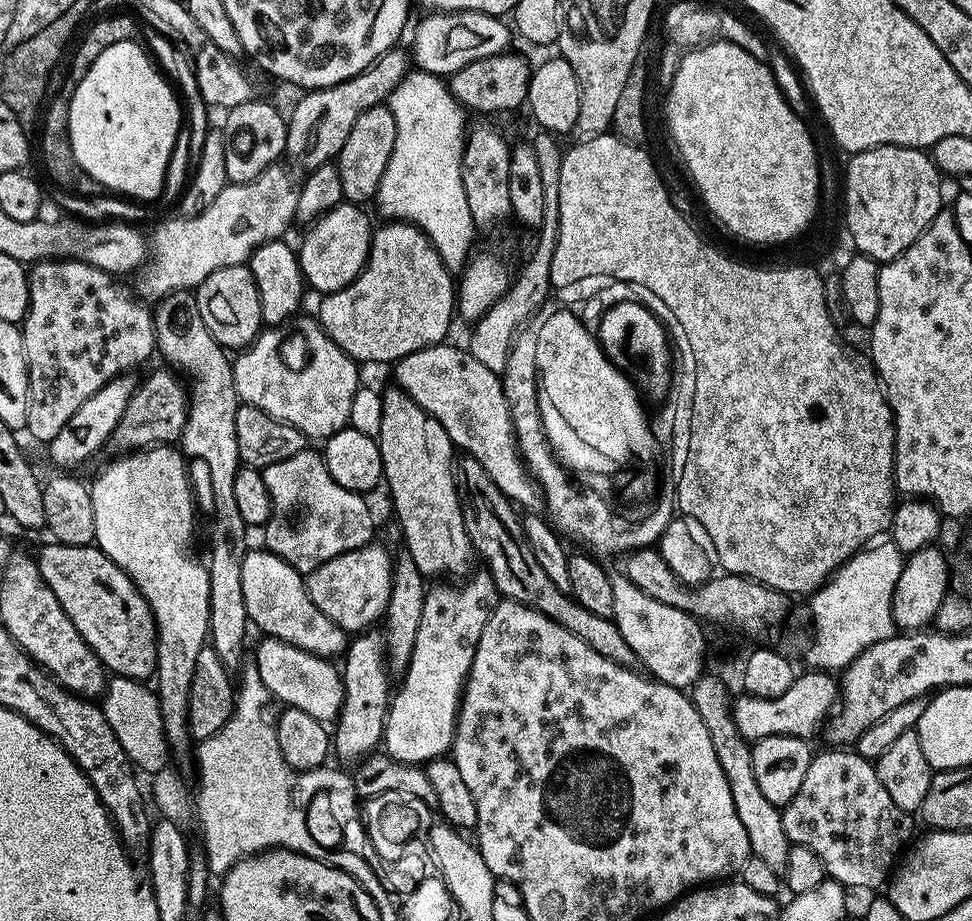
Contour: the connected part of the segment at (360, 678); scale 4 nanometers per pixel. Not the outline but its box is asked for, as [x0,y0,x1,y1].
[334,630,390,766]

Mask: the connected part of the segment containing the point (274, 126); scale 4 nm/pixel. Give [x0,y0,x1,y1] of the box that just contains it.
[222,98,288,184]

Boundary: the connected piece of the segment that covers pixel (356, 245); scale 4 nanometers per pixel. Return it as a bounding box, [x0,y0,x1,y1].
[298,202,374,294]

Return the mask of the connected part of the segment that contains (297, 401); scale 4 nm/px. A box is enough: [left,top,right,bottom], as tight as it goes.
[232,314,362,441]

